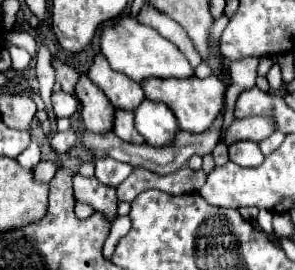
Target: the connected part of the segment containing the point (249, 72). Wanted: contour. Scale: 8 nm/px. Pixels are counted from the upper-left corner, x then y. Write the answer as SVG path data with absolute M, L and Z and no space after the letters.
M242 59L242 61L234 61L230 63L230 77L232 77L232 85L228 87L228 113L224 114L224 124L221 130L220 141L222 142L225 132L234 119L232 109L236 103L236 93L240 89L250 89L252 85L256 85L256 67L258 67L258 59Z

